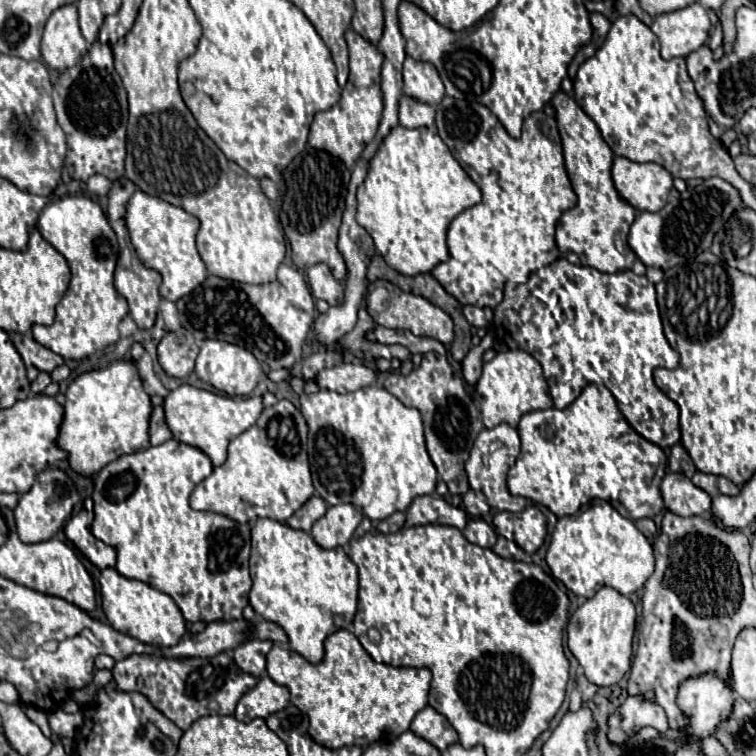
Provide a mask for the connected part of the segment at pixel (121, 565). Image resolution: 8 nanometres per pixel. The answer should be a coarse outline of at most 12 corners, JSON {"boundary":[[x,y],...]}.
{"boundary":[[177,439],[95,477],[91,531],[189,623],[241,619],[249,525]]}

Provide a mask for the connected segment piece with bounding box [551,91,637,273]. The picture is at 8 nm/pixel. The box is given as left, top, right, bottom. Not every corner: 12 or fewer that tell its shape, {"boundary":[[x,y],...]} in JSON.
{"boundary":[[563,91],[551,99],[577,205],[557,223],[575,265],[631,269],[635,209],[613,151]]}

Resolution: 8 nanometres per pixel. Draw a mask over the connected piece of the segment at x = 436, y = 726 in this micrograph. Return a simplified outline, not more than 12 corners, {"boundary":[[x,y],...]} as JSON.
{"boundary":[[427,705],[411,721],[411,731],[445,751],[457,741],[447,717]]}

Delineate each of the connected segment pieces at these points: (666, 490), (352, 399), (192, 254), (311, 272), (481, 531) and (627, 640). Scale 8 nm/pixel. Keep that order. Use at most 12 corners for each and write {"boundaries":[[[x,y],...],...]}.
{"boundaries":[[[683,473],[661,483],[665,507],[681,517],[705,515],[711,497]],[[301,395],[315,493],[371,521],[431,495],[421,413]],[[137,189],[125,225],[177,301],[207,279],[199,221]],[[329,267],[307,269],[311,295],[329,305],[343,303],[343,287]],[[469,517],[463,535],[479,547],[493,547],[495,529]],[[599,589],[571,617],[567,645],[595,685],[631,669],[635,605]]]}

